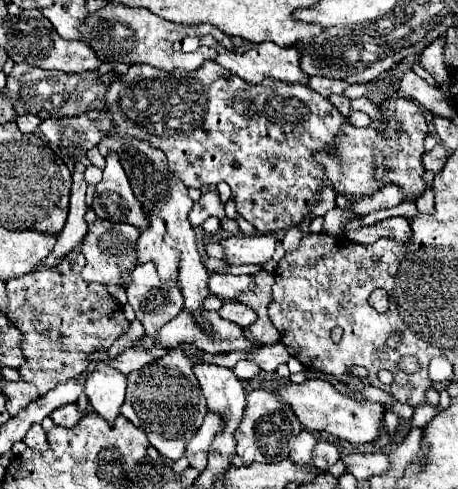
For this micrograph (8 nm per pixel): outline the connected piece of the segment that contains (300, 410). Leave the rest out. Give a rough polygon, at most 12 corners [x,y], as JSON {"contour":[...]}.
{"contour":[[308,379],[278,391],[300,423],[362,445],[382,433],[382,403]]}

